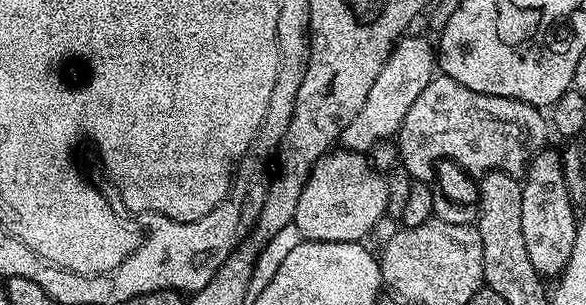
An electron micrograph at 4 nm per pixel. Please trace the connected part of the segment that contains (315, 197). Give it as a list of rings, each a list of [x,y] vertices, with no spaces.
[[[336,148],[321,157],[310,171],[308,182],[301,191],[297,202],[294,224],[305,240],[312,241],[352,241],[359,243],[373,233],[376,222],[385,216],[387,208],[387,184],[385,177],[360,152]]]

